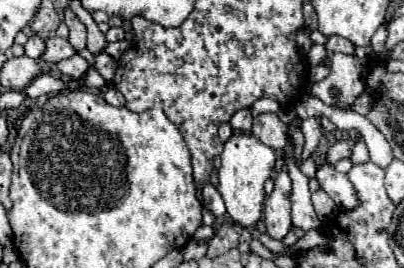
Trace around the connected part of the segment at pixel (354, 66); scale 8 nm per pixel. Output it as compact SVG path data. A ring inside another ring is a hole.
M335 53L331 57L331 73L311 87L311 95L327 105L349 107L365 89L365 61Z

